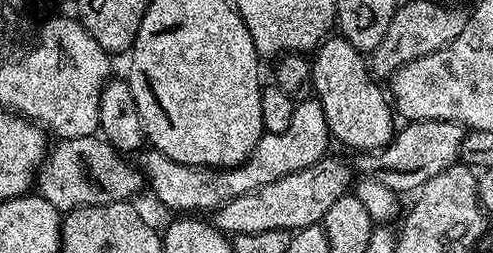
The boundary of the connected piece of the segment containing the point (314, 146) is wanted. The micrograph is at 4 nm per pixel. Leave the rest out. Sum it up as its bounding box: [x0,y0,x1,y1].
[141,97,331,213]

